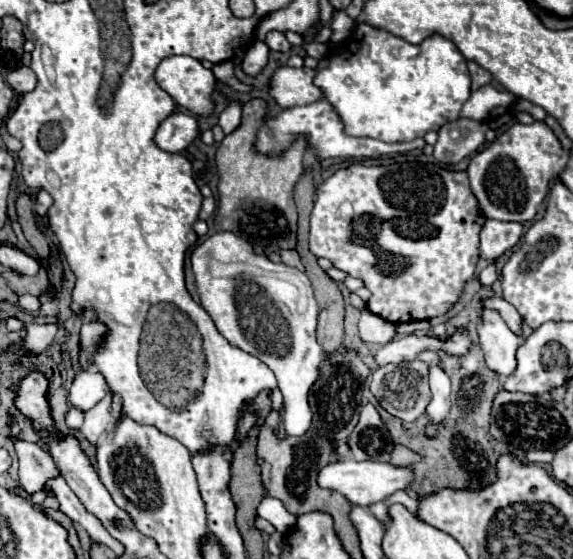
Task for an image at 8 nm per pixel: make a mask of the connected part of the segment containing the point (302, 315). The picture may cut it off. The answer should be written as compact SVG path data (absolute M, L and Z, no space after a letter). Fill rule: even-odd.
M221 231L201 245L197 245L191 253L191 265L195 273L195 283L197 283L197 295L201 299L201 305L205 311L213 317L219 333L237 349L255 355L261 359L277 377L279 381L279 391L283 395L283 421L285 421L285 431L291 437L301 437L309 431L311 421L313 421L313 411L309 407L309 391L313 383L319 379L319 365L323 361L323 349L315 339L315 327L317 327L317 301L313 297L311 283L307 275L295 267L289 267L285 263L273 263L267 255L255 253L253 245L247 243L245 239L237 237L235 233ZM217 261L221 265L239 265L239 275L233 275L233 269L219 269L213 271L209 269L209 263Z

